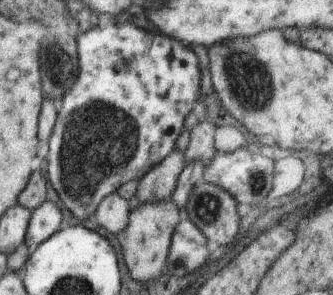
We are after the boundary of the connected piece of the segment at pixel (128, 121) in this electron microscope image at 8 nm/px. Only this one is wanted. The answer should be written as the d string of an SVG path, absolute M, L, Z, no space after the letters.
M121 18L117 24L107 26L107 28L94 27L93 29L80 34L77 37L78 44L78 75L76 83L68 90L68 93L61 98L61 112L57 114L57 124L55 130L51 134L51 142L49 142L49 156L47 156L47 176L49 182L59 195L63 206L79 218L89 218L93 214L99 203L110 194L121 191L121 188L132 181L139 181L143 178L147 171L150 171L154 166L157 166L165 157L168 157L175 150L175 142L183 130L183 122L187 115L193 110L193 104L201 99L200 80L201 71L199 71L199 60L197 55L191 48L187 46L177 46L173 40L163 36L149 36L148 30L141 30L137 26L133 26L131 20Z

